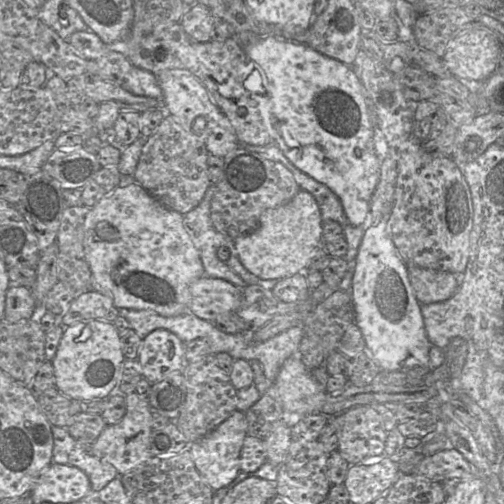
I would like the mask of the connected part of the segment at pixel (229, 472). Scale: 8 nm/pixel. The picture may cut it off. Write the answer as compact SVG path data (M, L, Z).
M236 410L206 436L189 444L195 467L213 491L227 487L240 473L240 453L247 435L245 413Z

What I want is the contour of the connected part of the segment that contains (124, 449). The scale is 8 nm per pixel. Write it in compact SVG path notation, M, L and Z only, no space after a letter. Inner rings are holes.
M136 392L125 396L126 412L114 425L107 425L99 437L88 447L91 454L103 462L114 466L119 475L123 475L147 462L151 457L149 449L151 427L151 407L148 400L142 399Z

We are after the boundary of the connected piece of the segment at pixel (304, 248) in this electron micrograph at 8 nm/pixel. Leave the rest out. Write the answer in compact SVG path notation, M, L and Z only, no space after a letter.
M301 189L289 202L265 210L252 232L237 237L235 247L241 263L261 279L283 279L304 273L309 262L323 246L323 221L315 197Z

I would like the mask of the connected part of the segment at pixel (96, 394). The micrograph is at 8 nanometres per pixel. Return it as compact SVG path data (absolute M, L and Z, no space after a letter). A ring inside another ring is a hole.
M102 320L77 322L64 329L55 357L51 361L54 368L55 386L64 395L78 401L107 399L114 394L121 364L125 359L120 334L112 322Z

